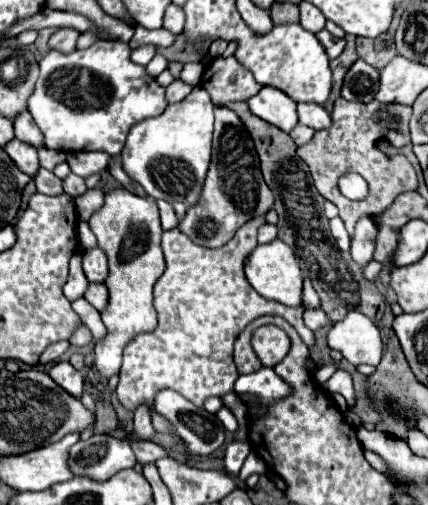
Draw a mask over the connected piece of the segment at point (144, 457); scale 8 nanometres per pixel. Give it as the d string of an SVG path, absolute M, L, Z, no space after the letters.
M132 440L130 442L134 454L138 456L140 462L156 462L158 458L164 458L166 452L162 446L150 442L150 440Z

